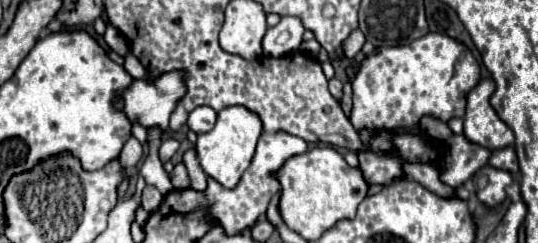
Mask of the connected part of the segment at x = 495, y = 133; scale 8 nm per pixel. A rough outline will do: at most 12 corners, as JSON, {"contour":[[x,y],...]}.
{"contour":[[484,79],[470,91],[462,135],[488,151],[514,143]]}

